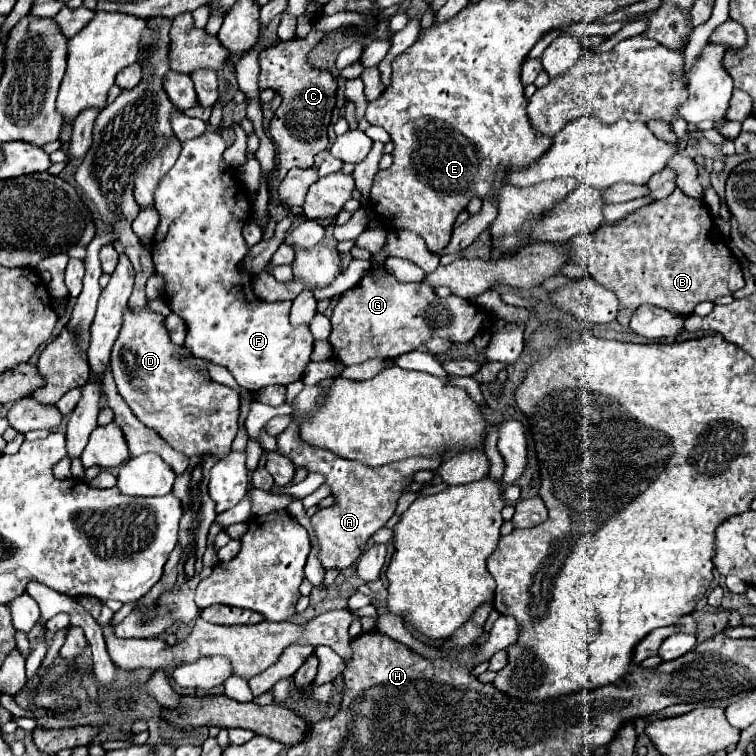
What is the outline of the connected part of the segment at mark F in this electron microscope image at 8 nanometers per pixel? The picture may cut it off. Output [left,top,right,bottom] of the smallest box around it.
[153,131,315,393]

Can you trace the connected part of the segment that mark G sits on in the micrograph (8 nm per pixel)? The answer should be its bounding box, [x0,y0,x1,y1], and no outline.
[329,269,493,365]

